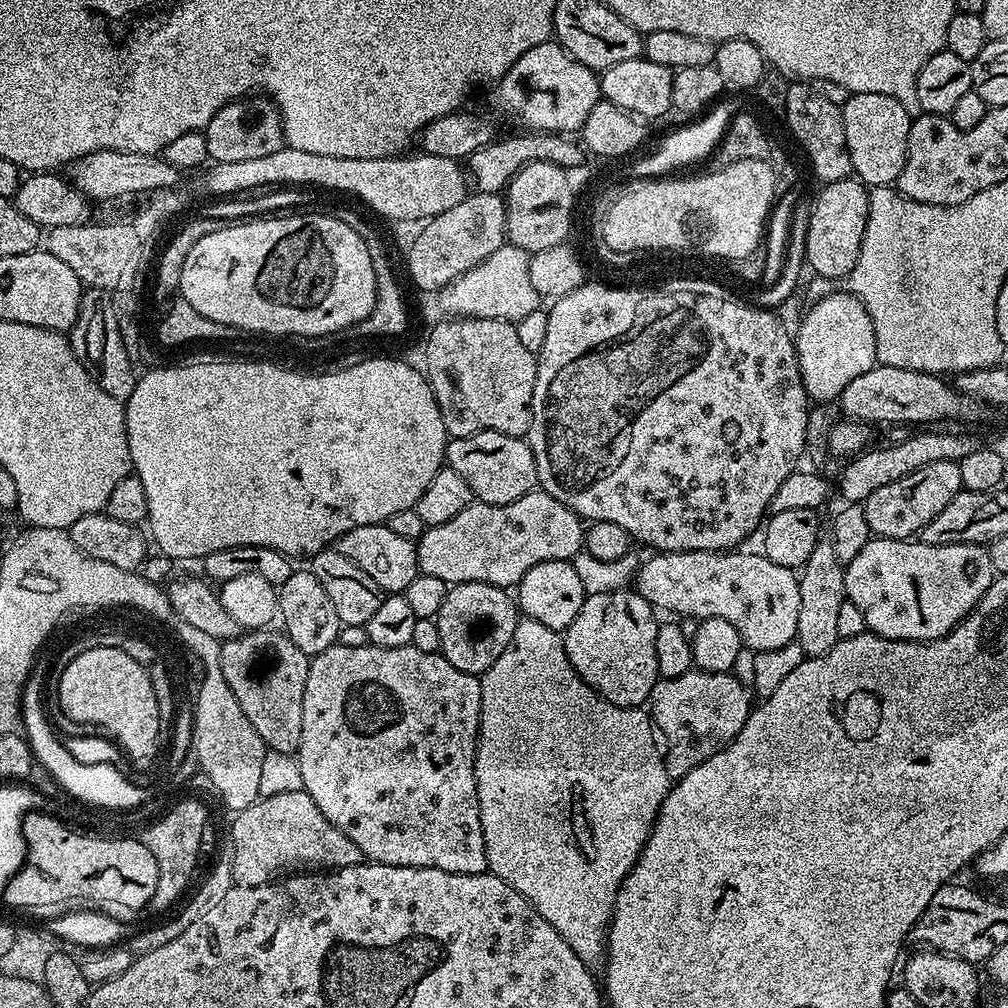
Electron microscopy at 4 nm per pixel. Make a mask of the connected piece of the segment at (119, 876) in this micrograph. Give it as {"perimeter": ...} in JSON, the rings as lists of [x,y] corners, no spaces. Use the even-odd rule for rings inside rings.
{"perimeter":[[[37,810],[24,820],[26,855],[24,865],[2,890],[12,908],[48,908],[67,900],[105,900],[124,908],[151,905],[154,886],[158,886],[158,862],[143,839],[110,841],[82,839],[82,834],[66,831],[66,826],[52,824],[52,817]]]}

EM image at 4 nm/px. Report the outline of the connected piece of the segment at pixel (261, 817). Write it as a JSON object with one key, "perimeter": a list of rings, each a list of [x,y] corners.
{"perimeter":[[[306,791],[294,793],[278,793],[261,798],[249,808],[243,808],[235,813],[236,821],[232,824],[232,879],[239,886],[262,886],[273,883],[285,874],[295,873],[297,870],[335,870],[354,866],[365,859],[362,850],[350,842],[344,834],[318,810],[314,798]]]}

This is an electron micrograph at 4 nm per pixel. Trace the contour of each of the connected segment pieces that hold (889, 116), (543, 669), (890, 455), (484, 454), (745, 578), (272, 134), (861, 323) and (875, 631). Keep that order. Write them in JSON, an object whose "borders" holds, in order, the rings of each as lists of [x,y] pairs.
{"borders":[[[[853,92],[841,107],[840,117],[855,179],[865,186],[895,185],[906,162],[909,109],[903,108],[897,100],[886,94]]],[[[527,618],[517,619],[514,636],[510,638],[510,646],[498,654],[498,662],[490,666],[480,677],[482,690],[482,710],[480,711],[480,734],[476,742],[476,793],[478,794],[478,810],[482,818],[482,838],[486,846],[488,871],[502,878],[518,894],[522,894],[566,938],[570,950],[582,958],[589,966],[596,966],[606,956],[606,933],[608,922],[612,919],[612,910],[616,906],[616,895],[620,883],[627,878],[628,872],[636,865],[640,851],[648,842],[652,830],[652,822],[664,801],[664,795],[670,787],[670,779],[660,757],[660,749],[655,742],[655,730],[652,717],[643,707],[623,708],[606,702],[577,674],[570,658],[564,649],[564,637],[561,633],[550,630],[550,626],[542,626],[542,622],[534,622]]],[[[916,430],[913,436],[900,440],[897,444],[888,444],[885,448],[869,447],[858,456],[847,461],[844,473],[840,476],[840,492],[849,504],[860,504],[878,486],[886,486],[890,482],[898,482],[898,478],[906,478],[906,474],[914,474],[914,470],[922,470],[922,466],[930,466],[934,462],[955,460],[959,462],[966,454],[974,454],[978,440],[972,436],[955,436],[954,433],[940,432],[944,430]]],[[[475,432],[473,436],[449,439],[446,444],[446,464],[458,474],[462,474],[466,486],[470,486],[473,497],[481,504],[509,504],[533,491],[538,484],[534,454],[527,439],[507,436],[501,432]]],[[[740,550],[652,554],[636,569],[634,588],[653,609],[665,608],[668,612],[677,612],[680,618],[692,616],[699,621],[711,616],[726,618],[726,622],[738,630],[741,645],[755,653],[778,650],[778,646],[791,644],[796,638],[798,606],[801,605],[797,573],[786,566],[778,566],[778,562],[770,562],[763,554],[755,556],[752,552],[740,553]]],[[[241,98],[227,104],[210,118],[207,128],[203,129],[206,138],[206,150],[209,161],[221,164],[222,162],[243,162],[250,158],[263,158],[265,154],[274,154],[274,150],[285,147],[284,127],[280,121],[280,111],[276,105],[267,99],[252,100],[256,98]]],[[[843,291],[822,297],[801,318],[796,332],[794,328],[798,379],[812,402],[839,401],[842,390],[846,390],[858,374],[866,374],[866,370],[876,367],[878,363],[870,316],[859,298],[853,296],[851,291]]],[[[869,538],[857,556],[843,565],[844,595],[858,606],[862,618],[866,618],[866,629],[873,636],[881,636],[883,640],[940,640],[976,609],[976,604],[992,583],[992,564],[985,556],[985,549],[979,544],[930,546],[911,539]]]]}

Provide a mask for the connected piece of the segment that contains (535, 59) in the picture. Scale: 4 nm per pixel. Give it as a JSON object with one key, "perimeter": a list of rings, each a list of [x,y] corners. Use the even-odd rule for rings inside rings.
{"perimeter":[[[549,42],[546,44],[539,44],[534,46],[534,50],[526,50],[526,54],[522,54],[522,58],[518,58],[518,62],[514,62],[514,66],[510,66],[510,70],[500,80],[495,81],[494,87],[491,89],[492,100],[505,112],[508,116],[513,116],[518,123],[521,124],[521,129],[527,130],[528,132],[555,132],[557,134],[576,134],[583,129],[586,118],[590,118],[590,110],[594,110],[594,106],[602,98],[600,94],[600,78],[597,73],[593,72],[592,69],[582,66],[582,62],[578,62],[566,49],[555,42]]]}

